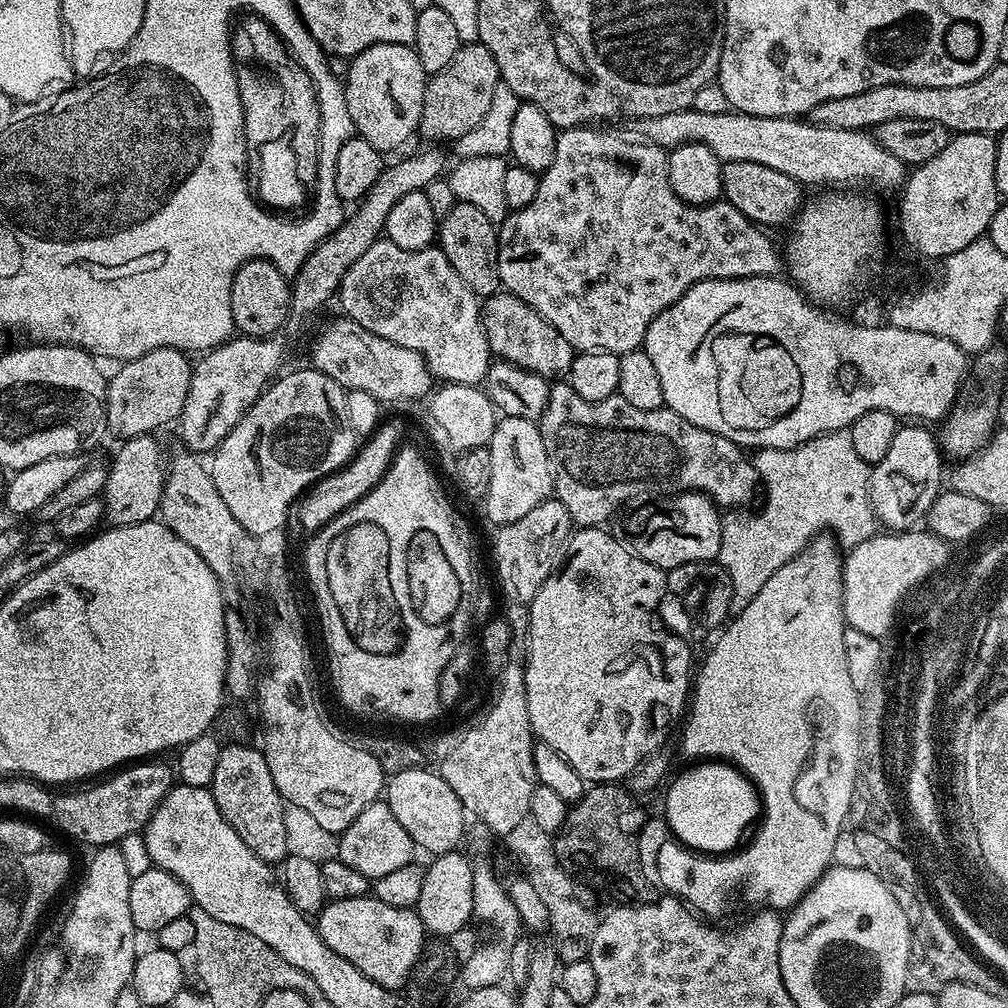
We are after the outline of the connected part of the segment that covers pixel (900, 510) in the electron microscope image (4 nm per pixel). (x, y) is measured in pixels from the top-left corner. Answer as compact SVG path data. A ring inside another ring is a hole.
M908 422L897 427L894 442L886 450L882 462L871 465L868 473L868 493L876 519L885 529L906 532L917 527L925 519L930 506L942 491L940 485L940 460L942 449L937 437L927 432L927 427ZM920 427L920 428L919 428ZM885 524L885 525L884 525Z

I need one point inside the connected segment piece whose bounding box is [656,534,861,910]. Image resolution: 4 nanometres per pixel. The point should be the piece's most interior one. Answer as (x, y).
(775, 697)

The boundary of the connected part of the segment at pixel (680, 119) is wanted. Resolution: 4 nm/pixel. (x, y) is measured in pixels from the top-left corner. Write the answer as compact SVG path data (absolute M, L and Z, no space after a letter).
M693 108L674 110L674 114L658 114L639 121L639 135L647 143L656 144L659 148L671 150L683 144L705 144L714 150L722 162L758 162L758 166L770 166L801 185L807 184L873 184L876 188L888 192L891 188L899 189L906 180L906 165L884 149L875 135L867 131L834 130L824 124L814 124L804 118L791 116L755 116L729 110L722 114L701 114Z

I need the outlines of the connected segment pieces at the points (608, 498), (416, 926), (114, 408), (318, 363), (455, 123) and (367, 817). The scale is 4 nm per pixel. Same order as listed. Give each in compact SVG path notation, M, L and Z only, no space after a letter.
M556 382L549 387L548 401L538 423L552 471L555 499L566 506L573 525L582 528L607 525L612 515L615 517L625 505L637 498L704 492L721 509L736 510L739 504L746 503L758 492L756 465L749 457L748 460L744 457L746 452L741 445L730 438L722 438L722 434L714 434L710 430L702 430L702 426L686 422L686 418L674 414L666 406L658 410L637 410L618 394L602 402L586 402L586 398L578 398L578 394L574 394L567 382Z
M371 894L328 900L314 923L320 931L322 942L326 942L334 954L340 954L358 966L366 978L389 990L405 987L426 945L424 923L413 909L386 906L386 902L378 902Z
M155 348L142 354L142 358L123 361L107 381L108 432L117 432L120 438L146 436L171 420L179 421L190 390L192 365L193 361L178 348Z
M339 319L326 325L317 334L312 344L311 367L334 378L334 382L341 384L347 391L366 390L366 394L385 405L395 400L423 401L433 391L433 374L417 352L406 350L394 342L386 342L386 338L378 334L370 334L370 330L366 330L366 326L358 326L358 322Z
M478 42L461 43L458 54L454 54L450 61L450 66L427 77L419 135L424 135L428 142L453 142L463 135L470 135L486 116L494 88L500 81L498 62L494 62L494 54L490 54L486 46Z
M386 802L366 806L366 810L362 810L362 814L358 814L354 822L350 822L346 831L339 833L338 840L340 840L338 859L346 862L346 866L358 870L358 874L366 874L369 882L413 863L415 856L412 855L417 855L418 852L410 834L406 834L406 829L400 825L398 818L394 818Z

